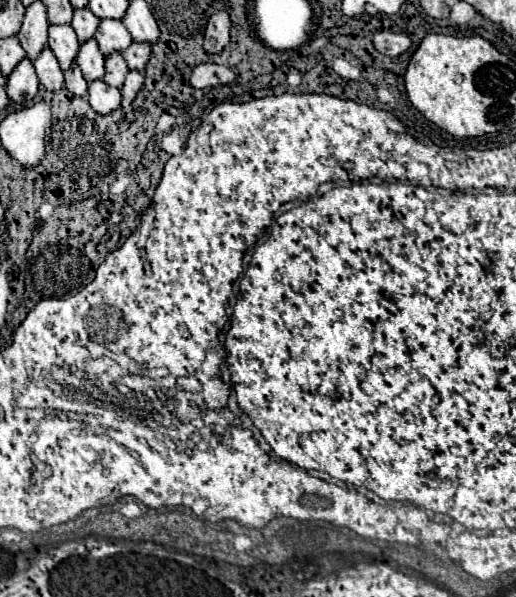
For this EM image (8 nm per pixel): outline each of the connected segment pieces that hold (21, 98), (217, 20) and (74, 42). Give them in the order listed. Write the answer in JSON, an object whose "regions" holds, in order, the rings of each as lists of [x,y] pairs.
{"regions":[[[[22,60],[14,72],[8,76],[8,98],[12,102],[26,102],[32,100],[38,92],[38,76],[34,72],[34,66],[30,60]]],[[[216,12],[210,16],[206,32],[204,32],[204,50],[208,54],[220,52],[230,42],[230,14]]],[[[70,24],[50,26],[48,30],[48,46],[60,62],[60,68],[66,70],[78,54],[78,38],[74,36],[74,28]]]]}

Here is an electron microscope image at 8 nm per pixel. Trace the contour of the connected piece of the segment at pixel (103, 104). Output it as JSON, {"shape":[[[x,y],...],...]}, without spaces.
{"shape":[[[92,80],[88,84],[88,96],[90,96],[90,106],[98,114],[110,114],[116,108],[120,108],[120,90],[110,88],[104,80]]]}

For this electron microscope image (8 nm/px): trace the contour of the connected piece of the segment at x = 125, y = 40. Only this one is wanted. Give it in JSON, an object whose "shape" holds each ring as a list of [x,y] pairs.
{"shape":[[[102,20],[94,38],[98,40],[98,46],[104,56],[112,54],[114,50],[122,52],[132,44],[132,36],[122,20]]]}

